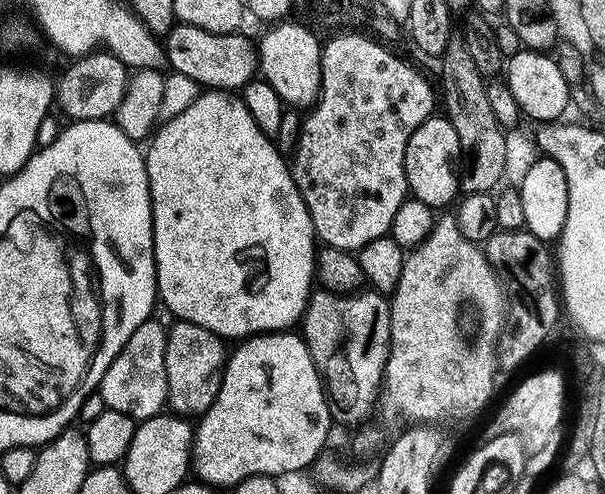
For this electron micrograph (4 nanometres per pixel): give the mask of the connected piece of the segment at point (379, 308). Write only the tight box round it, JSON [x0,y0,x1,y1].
[300,290,390,426]

